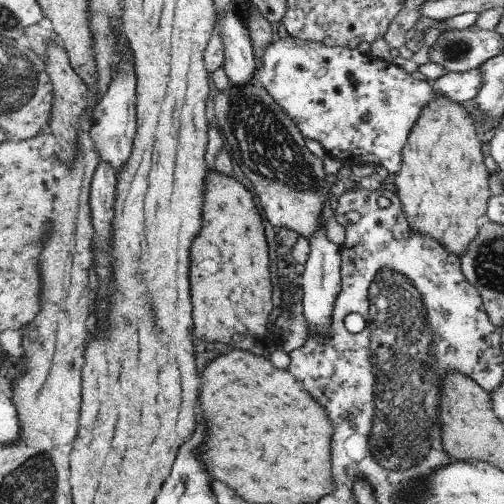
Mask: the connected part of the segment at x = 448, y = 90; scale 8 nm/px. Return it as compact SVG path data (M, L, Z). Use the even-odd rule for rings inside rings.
M480 68L464 72L449 72L434 80L433 89L459 103L474 99L483 85L483 72Z

